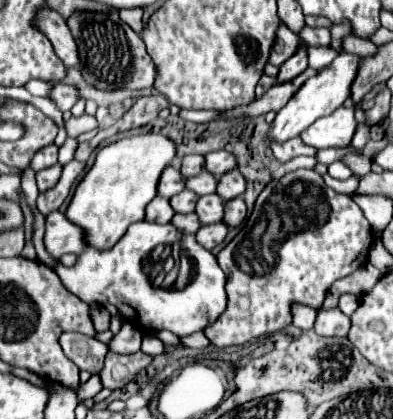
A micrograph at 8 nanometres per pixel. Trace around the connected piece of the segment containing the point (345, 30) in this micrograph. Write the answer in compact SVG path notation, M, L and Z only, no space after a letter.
M343 21L340 25L334 25L332 29L330 29L330 33L332 33L332 43L330 43L330 47L340 53L340 51L342 51L342 37L351 34L350 31L352 31L352 27L350 27L348 21Z

